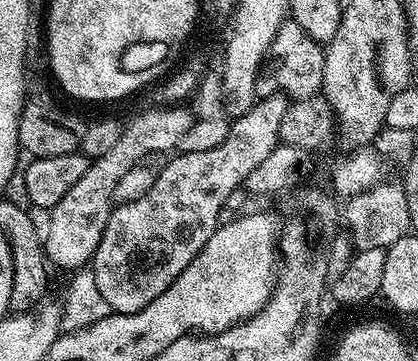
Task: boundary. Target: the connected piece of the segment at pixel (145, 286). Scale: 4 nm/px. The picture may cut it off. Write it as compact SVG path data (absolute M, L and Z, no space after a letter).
M258 97L246 114L240 114L232 121L229 134L223 144L219 144L219 148L211 148L208 152L174 153L170 157L174 158L162 170L156 171L151 188L147 188L143 196L114 205L91 263L96 287L113 312L134 314L147 308L147 304L151 304L155 296L167 292L167 288L181 275L183 268L187 268L187 264L195 260L197 253L217 231L223 218L221 209L224 208L225 201L237 189L240 191L247 176L251 176L251 172L255 172L255 168L259 168L259 164L263 164L263 160L271 156L271 152L275 152L281 142L280 124L289 106L290 103L281 98Z

